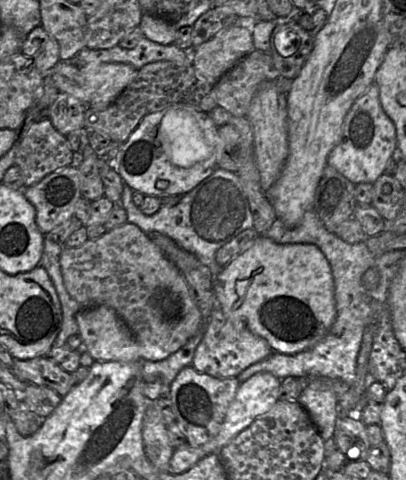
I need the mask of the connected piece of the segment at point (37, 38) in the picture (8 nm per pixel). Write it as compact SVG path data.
M42 25L35 27L24 38L21 53L31 58L43 74L50 73L60 61L59 44Z

